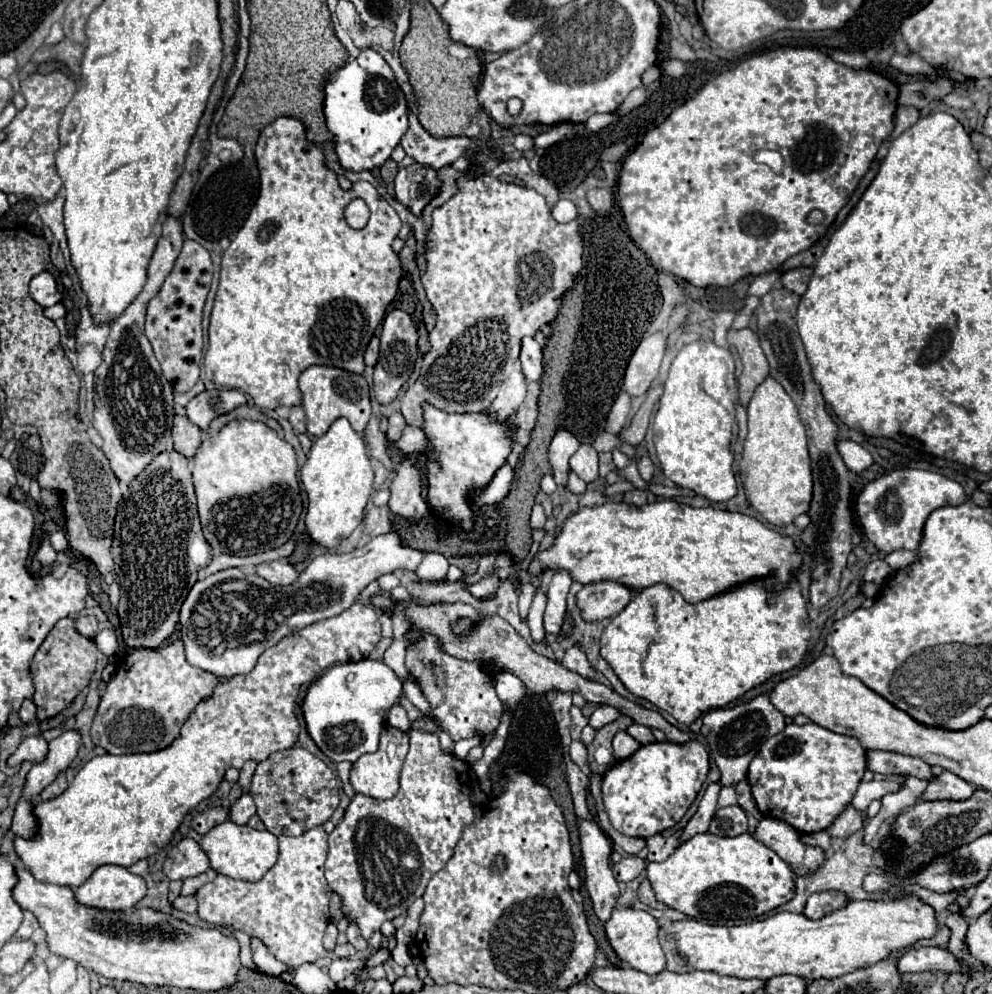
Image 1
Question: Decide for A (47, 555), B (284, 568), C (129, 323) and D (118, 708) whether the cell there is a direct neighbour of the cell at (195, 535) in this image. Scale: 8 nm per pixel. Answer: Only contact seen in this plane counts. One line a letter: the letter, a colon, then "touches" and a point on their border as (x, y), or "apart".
A: apart
B: apart
C: touches (147, 465)
D: touches (150, 648)

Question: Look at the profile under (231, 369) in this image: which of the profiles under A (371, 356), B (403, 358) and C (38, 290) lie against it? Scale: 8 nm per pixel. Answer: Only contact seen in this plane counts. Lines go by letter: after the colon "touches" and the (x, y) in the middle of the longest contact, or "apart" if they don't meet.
A: touches (366, 347)
B: touches (384, 317)
C: apart

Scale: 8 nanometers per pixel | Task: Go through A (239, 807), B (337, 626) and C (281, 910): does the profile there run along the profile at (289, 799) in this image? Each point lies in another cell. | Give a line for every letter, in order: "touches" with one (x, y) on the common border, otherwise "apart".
A: touches (253, 801)
B: touches (273, 752)
C: touches (301, 834)

